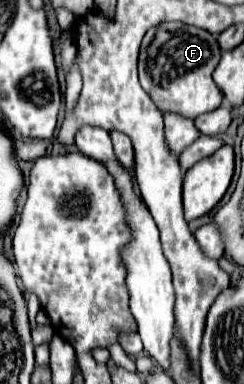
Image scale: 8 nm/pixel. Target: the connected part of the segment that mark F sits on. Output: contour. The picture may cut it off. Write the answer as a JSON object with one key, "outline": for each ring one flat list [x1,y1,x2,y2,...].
{"outline":[[166,22,146,32,140,46,140,84,154,100,160,112,180,114,184,118,196,118,210,110,216,110,224,96,212,80,212,72,220,62,220,48,216,38,202,30,182,22]]}

